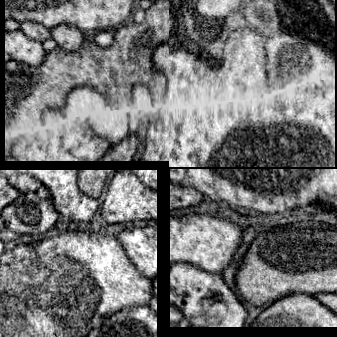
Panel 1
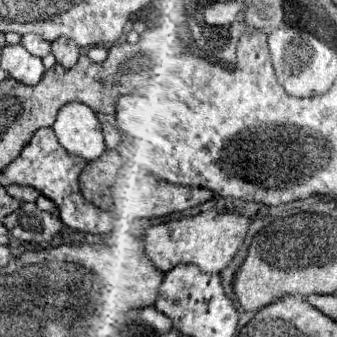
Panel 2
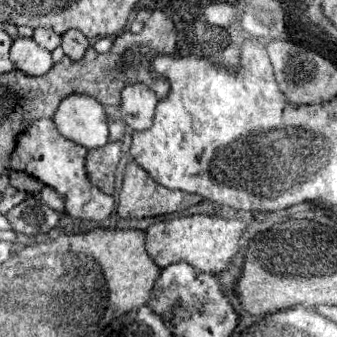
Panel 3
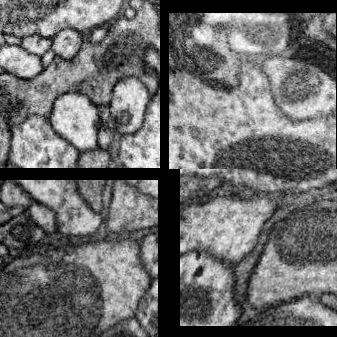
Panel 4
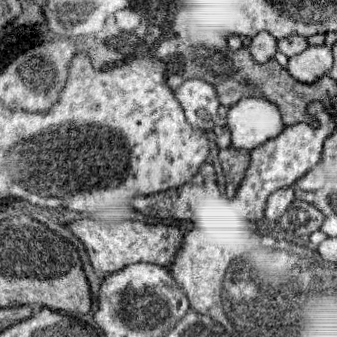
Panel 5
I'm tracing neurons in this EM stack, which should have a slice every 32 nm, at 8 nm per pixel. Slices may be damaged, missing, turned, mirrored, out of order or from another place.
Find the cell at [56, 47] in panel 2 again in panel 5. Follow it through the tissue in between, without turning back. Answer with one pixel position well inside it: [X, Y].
[262, 47]

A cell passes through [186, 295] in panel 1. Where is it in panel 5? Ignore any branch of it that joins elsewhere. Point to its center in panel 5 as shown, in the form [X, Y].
[141, 300]

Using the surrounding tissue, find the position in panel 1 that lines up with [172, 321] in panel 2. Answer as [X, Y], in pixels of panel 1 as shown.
[181, 312]

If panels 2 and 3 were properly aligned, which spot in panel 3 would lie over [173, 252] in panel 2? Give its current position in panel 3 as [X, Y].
[166, 252]

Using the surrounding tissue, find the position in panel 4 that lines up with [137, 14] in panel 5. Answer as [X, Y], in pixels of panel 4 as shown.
[190, 27]

